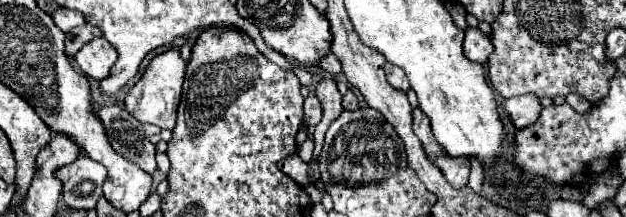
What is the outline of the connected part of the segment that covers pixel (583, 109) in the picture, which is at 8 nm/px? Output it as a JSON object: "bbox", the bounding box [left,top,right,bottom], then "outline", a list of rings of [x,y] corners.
{"bbox":[566,95,592,115],"outline":[[[568,95],[566,103],[580,115],[588,115],[592,111],[592,105],[584,97],[578,97],[578,95]]]}

